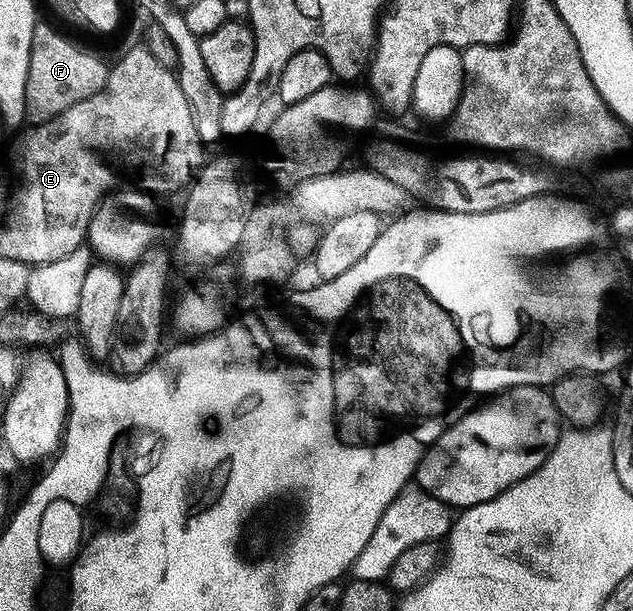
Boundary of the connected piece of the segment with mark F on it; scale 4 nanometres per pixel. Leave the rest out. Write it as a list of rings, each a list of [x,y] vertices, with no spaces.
[[[43,21],[36,22],[31,56],[29,57],[29,73],[25,81],[25,105],[23,113],[28,124],[44,123],[77,105],[77,101],[85,101],[93,97],[107,84],[108,64],[103,64],[91,51],[78,47],[71,39],[66,39],[59,31],[54,31]]]

